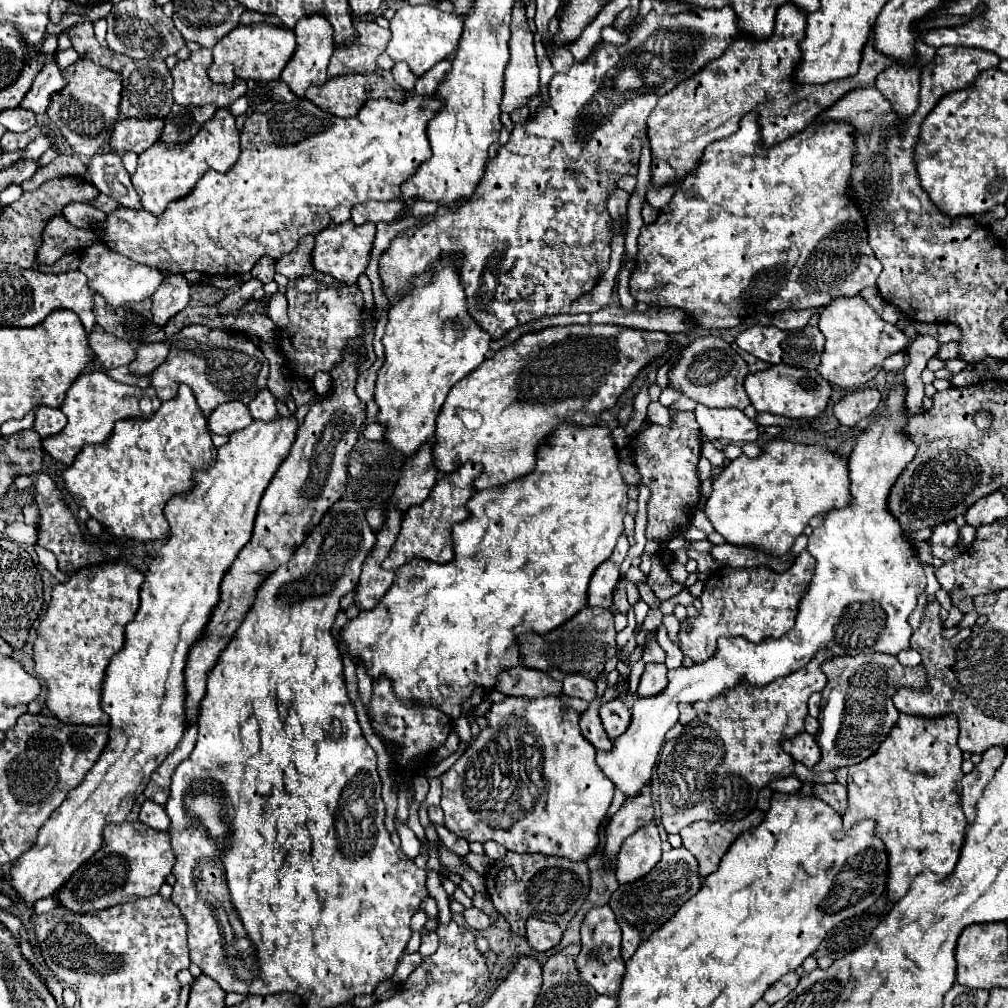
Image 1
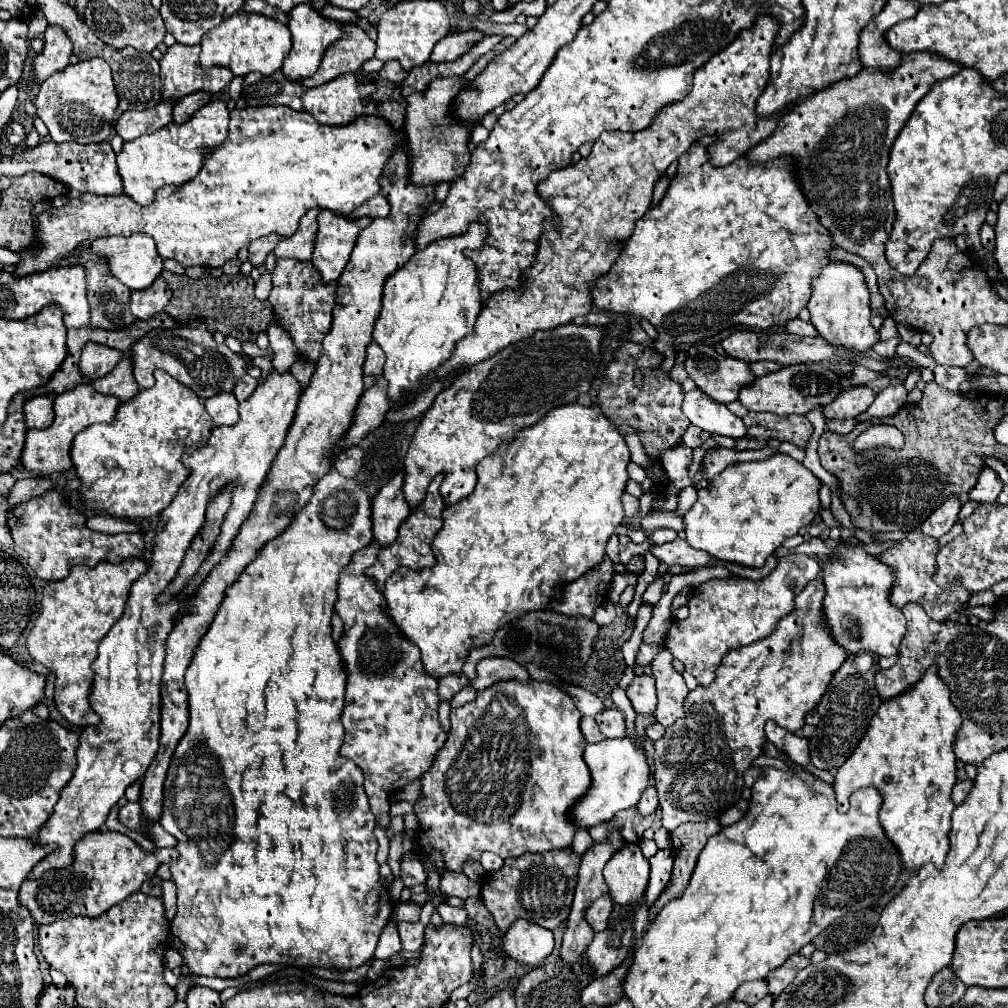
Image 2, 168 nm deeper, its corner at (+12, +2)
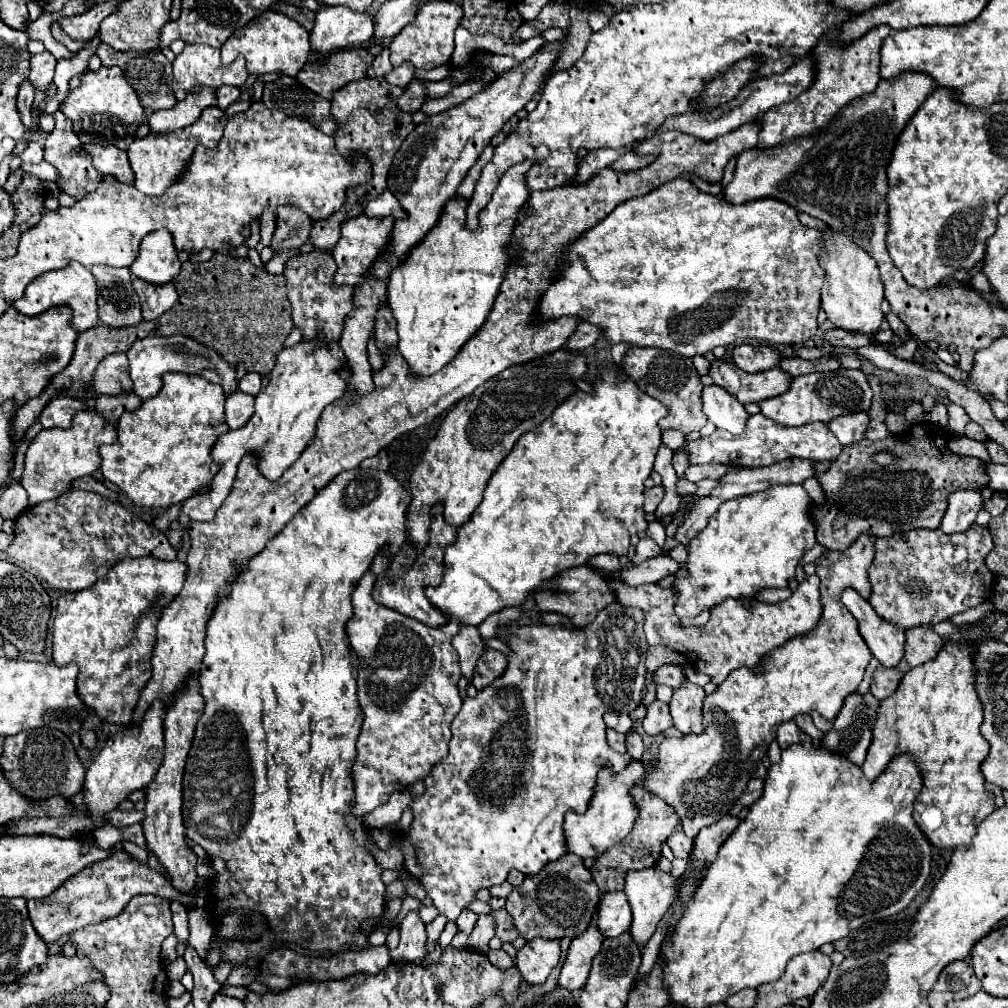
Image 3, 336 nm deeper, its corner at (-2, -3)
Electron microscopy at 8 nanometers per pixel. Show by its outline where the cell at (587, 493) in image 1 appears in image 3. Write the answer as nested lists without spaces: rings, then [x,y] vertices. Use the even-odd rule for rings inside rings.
[[[606,373],[596,385],[594,385],[594,393],[584,393],[578,391],[574,393],[570,399],[566,399],[554,413],[552,417],[548,417],[542,425],[538,425],[534,431],[524,433],[520,437],[520,441],[514,445],[512,453],[508,453],[508,457],[498,465],[498,469],[492,473],[486,491],[484,491],[484,499],[478,505],[478,509],[474,511],[474,515],[470,517],[470,521],[466,521],[462,527],[458,527],[458,535],[456,541],[452,545],[448,545],[448,549],[444,551],[444,579],[438,587],[426,587],[426,595],[430,597],[432,605],[436,605],[436,609],[440,609],[446,617],[456,617],[460,619],[460,623],[464,625],[474,625],[478,627],[486,617],[506,609],[506,607],[516,607],[522,605],[528,599],[528,593],[532,595],[542,583],[552,583],[562,571],[570,569],[570,567],[578,567],[588,563],[590,557],[600,555],[600,553],[612,553],[612,555],[626,555],[628,553],[628,545],[634,533],[642,533],[646,531],[646,511],[642,509],[642,491],[644,491],[644,481],[650,477],[652,467],[654,467],[654,457],[658,453],[658,447],[662,445],[660,441],[660,427],[658,421],[666,415],[666,407],[644,395],[632,381],[628,381],[628,377],[620,377],[616,373]]]

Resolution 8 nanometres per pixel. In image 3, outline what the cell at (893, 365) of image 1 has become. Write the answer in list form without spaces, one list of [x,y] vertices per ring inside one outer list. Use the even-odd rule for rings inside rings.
[[[906,341],[906,343],[902,343],[900,347],[896,347],[892,353],[894,353],[896,357],[900,357],[900,359],[912,359],[916,347],[918,347],[916,341]]]

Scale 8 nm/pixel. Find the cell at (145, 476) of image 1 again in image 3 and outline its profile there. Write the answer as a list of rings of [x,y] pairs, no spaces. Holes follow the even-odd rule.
[[[164,373],[164,375],[162,375],[162,381],[164,381],[164,387],[160,389],[158,395],[146,399],[140,409],[136,409],[136,411],[132,411],[132,413],[124,413],[124,415],[120,417],[120,421],[117,423],[118,441],[112,443],[112,445],[100,445],[100,449],[98,449],[98,453],[100,453],[100,471],[102,471],[104,479],[106,479],[106,481],[112,481],[114,485],[118,485],[118,487],[128,495],[128,499],[130,499],[136,507],[146,507],[146,509],[168,509],[170,505],[178,505],[178,503],[186,501],[188,497],[196,495],[198,489],[208,487],[210,481],[212,481],[212,477],[214,477],[216,471],[218,471],[218,465],[216,465],[216,463],[212,461],[212,457],[210,457],[210,449],[212,449],[214,441],[216,441],[222,433],[228,431],[228,425],[226,425],[226,419],[224,419],[224,399],[226,399],[226,395],[224,395],[224,391],[222,391],[220,385],[214,385],[214,383],[210,383],[210,381],[202,379],[202,377],[184,375],[184,373]]]

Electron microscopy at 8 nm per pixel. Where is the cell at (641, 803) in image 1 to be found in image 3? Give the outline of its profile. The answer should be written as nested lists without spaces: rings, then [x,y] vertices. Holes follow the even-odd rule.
[[[592,919],[588,929],[572,939],[566,961],[562,965],[558,985],[566,987],[566,989],[584,987],[590,967],[592,967],[592,959],[596,957],[596,953],[600,953],[602,941],[604,941],[604,935],[598,931],[596,919]]]

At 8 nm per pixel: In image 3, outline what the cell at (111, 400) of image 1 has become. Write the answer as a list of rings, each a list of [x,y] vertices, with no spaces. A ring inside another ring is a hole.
[[[84,409],[74,415],[72,425],[68,429],[42,429],[30,443],[24,459],[22,487],[28,491],[30,505],[38,505],[42,501],[58,499],[62,493],[70,489],[70,483],[80,477],[92,475],[100,467],[98,447],[102,443],[116,441],[116,425],[112,425],[106,417],[100,417],[96,409]]]

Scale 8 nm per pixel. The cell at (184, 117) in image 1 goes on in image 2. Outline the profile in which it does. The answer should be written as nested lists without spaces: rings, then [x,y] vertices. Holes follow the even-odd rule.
[[[194,92],[190,96],[184,96],[182,100],[178,100],[174,108],[174,122],[188,120],[198,108],[206,106],[210,100],[212,100],[212,92]]]

